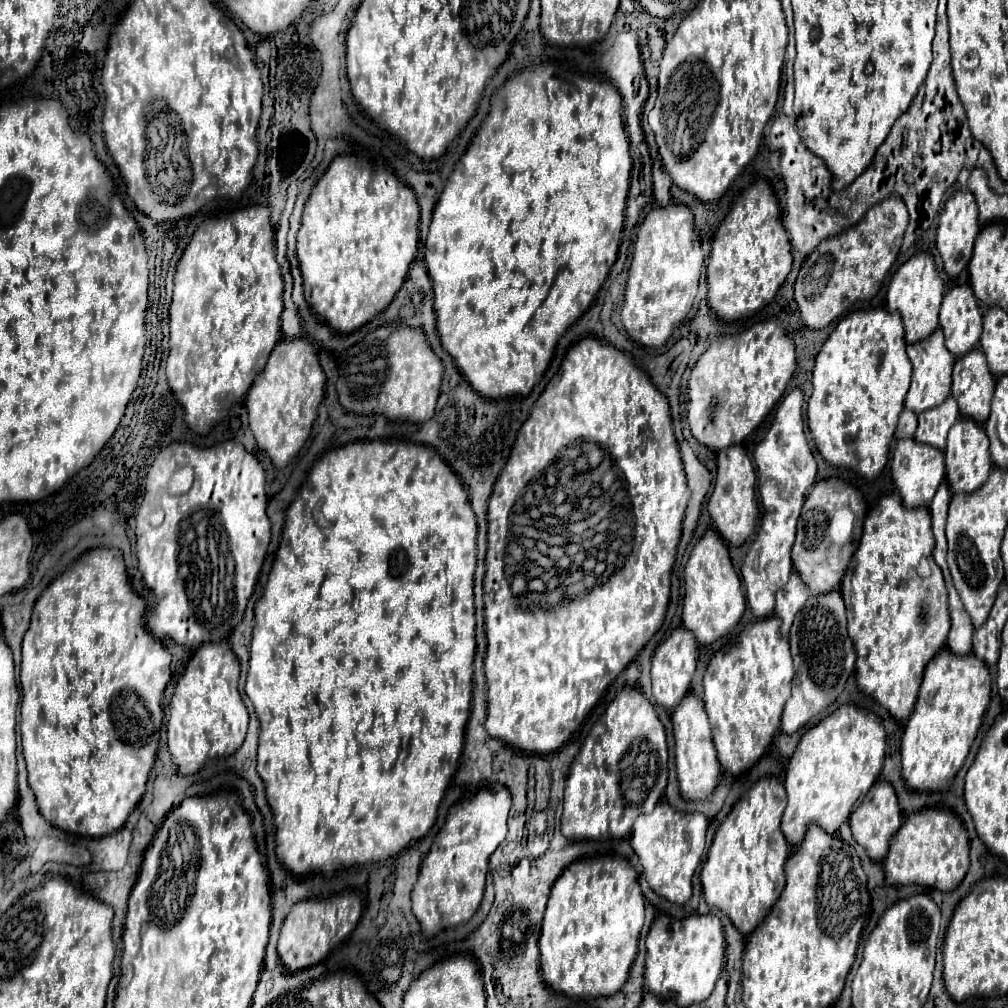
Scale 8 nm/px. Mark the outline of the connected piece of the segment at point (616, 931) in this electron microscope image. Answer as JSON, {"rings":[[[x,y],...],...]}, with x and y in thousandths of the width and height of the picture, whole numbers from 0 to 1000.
{"rings":[[[596,849],[568,855],[549,877],[539,911],[535,954],[541,976],[564,990],[608,988],[622,974],[638,913],[632,865],[620,851]]]}

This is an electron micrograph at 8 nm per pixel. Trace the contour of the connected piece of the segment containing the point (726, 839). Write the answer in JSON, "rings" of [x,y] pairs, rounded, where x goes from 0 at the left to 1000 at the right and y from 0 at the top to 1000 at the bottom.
{"rings":[[[761,770],[753,774],[721,808],[709,825],[703,841],[703,851],[695,863],[695,877],[699,895],[705,901],[717,903],[729,921],[743,929],[765,897],[773,891],[779,877],[779,853],[785,845],[781,831],[775,825],[775,810],[781,798],[779,780],[773,772]]]}

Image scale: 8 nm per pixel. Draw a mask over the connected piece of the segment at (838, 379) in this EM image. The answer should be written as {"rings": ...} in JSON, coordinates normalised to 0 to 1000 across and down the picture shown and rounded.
{"rings":[[[874,306],[842,310],[816,341],[807,365],[807,389],[801,397],[801,423],[813,450],[824,462],[844,464],[862,476],[876,468],[890,425],[890,415],[896,409],[896,395],[904,381],[904,359],[900,357],[898,345],[894,313]]]}

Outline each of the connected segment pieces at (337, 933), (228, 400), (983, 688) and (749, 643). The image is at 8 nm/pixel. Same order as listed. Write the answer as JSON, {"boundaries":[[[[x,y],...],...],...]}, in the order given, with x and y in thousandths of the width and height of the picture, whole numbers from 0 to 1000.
{"boundaries":[[[[342,885],[326,893],[305,893],[291,899],[279,921],[279,929],[275,937],[275,946],[281,960],[287,966],[291,966],[316,956],[320,950],[326,948],[326,944],[334,937],[338,937],[352,923],[358,905],[360,905],[360,897],[352,885]]],[[[244,204],[228,211],[210,215],[209,218],[201,220],[195,226],[195,230],[191,232],[188,244],[184,246],[184,250],[176,262],[174,288],[172,288],[172,300],[170,300],[170,319],[168,319],[170,321],[170,335],[168,335],[168,355],[166,355],[166,377],[168,377],[168,383],[174,391],[174,395],[182,403],[184,419],[195,431],[207,431],[213,425],[213,421],[217,421],[221,417],[225,405],[243,395],[243,391],[249,385],[249,379],[253,379],[253,373],[257,373],[257,369],[261,369],[269,347],[279,337],[277,315],[279,315],[279,308],[281,308],[281,296],[279,296],[281,294],[281,278],[279,278],[277,262],[273,258],[273,240],[271,240],[273,230],[267,220],[267,214],[269,214],[267,204]]],[[[934,645],[920,661],[904,712],[894,732],[894,770],[904,784],[939,786],[955,762],[983,696],[983,669],[975,655]]],[[[763,611],[751,617],[745,617],[735,629],[733,629],[733,639],[729,643],[725,643],[721,649],[719,645],[711,646],[706,652],[699,673],[697,673],[697,681],[699,681],[699,706],[703,710],[705,716],[705,730],[707,730],[707,738],[711,744],[711,752],[717,760],[719,766],[723,768],[737,768],[741,766],[763,742],[767,730],[771,728],[773,720],[775,720],[775,708],[777,708],[777,700],[785,688],[785,675],[789,671],[787,665],[787,653],[783,647],[783,637],[779,633],[775,633],[773,629],[773,613],[771,611]]]]}

